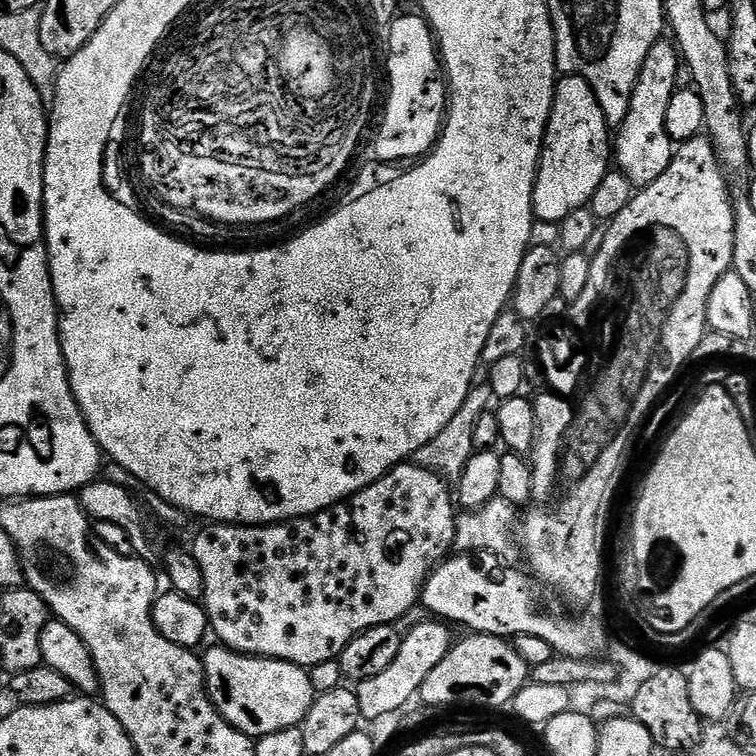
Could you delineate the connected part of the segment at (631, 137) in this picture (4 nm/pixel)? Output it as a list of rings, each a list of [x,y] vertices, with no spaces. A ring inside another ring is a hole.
[[[661,38],[657,44],[650,46],[650,54],[646,54],[646,62],[642,62],[642,70],[638,74],[638,82],[634,86],[634,94],[630,98],[630,106],[626,110],[626,118],[620,123],[618,131],[614,136],[614,164],[633,186],[639,190],[650,186],[670,166],[674,141],[672,135],[666,130],[666,110],[670,110],[670,98],[678,91],[676,79],[682,76],[682,57],[673,41]]]

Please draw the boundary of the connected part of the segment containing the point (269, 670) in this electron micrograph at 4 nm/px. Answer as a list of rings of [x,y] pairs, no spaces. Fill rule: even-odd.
[[[223,646],[215,647],[202,656],[204,685],[208,687],[213,706],[222,713],[226,722],[253,738],[303,724],[318,695],[308,677],[309,669],[285,660],[244,656]]]

